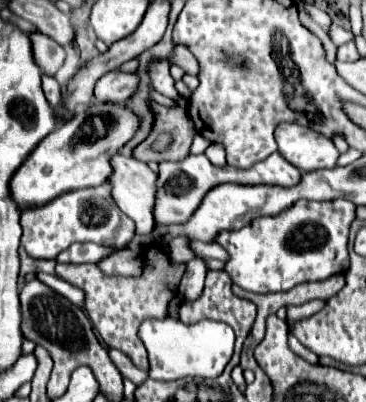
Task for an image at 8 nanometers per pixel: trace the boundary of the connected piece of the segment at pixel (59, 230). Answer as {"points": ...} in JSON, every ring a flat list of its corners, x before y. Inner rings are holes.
{"points":[[95,186,67,192,41,208,21,212,21,246,33,258,57,258,59,252,75,242,95,242,99,246,125,248,135,236,135,222,127,218,111,200,109,186]]}

